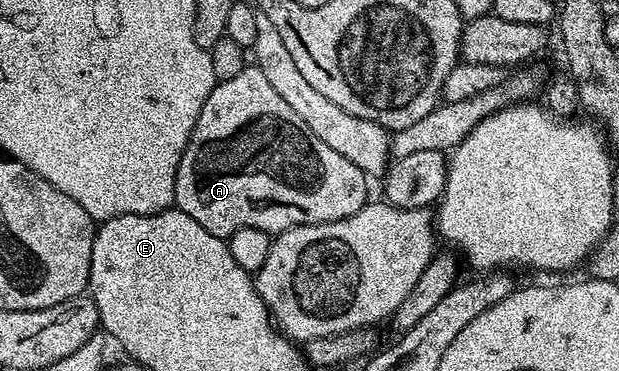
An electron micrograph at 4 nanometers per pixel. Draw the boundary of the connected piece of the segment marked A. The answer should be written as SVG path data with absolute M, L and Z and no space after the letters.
M247 66L244 70L240 70L240 74L236 74L236 78L217 81L212 94L208 94L208 102L204 102L204 110L200 110L200 118L196 118L196 126L192 130L190 141L180 158L180 166L176 170L174 204L184 214L196 218L196 222L200 222L200 226L204 226L204 230L208 230L208 234L229 238L236 230L245 228L255 228L277 234L288 231L295 224L336 222L356 214L356 210L360 210L368 202L366 183L368 183L368 177L365 172L359 170L352 162L348 162L348 158L344 158L344 154L336 154L336 150L332 150L332 146L320 142L320 138L316 138L316 134L312 134L312 130L308 130L308 126L304 126L304 121L297 116L296 110L292 110L292 106L288 106L288 102L284 102L284 98L280 98L280 94L276 94L276 90L272 90L272 86L268 86L268 78L264 78L264 70L260 70L257 66Z

